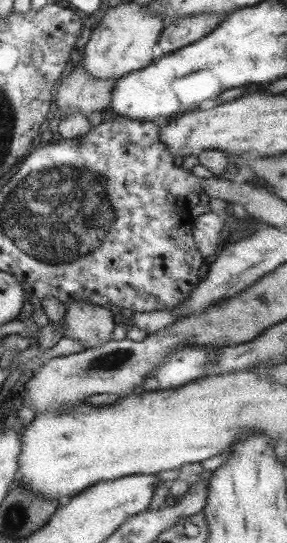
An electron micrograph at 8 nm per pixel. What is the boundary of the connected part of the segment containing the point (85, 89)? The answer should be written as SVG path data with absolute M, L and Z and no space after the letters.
M81 62L67 69L54 99L60 118L72 113L87 117L94 111L106 110L115 81L114 78L96 80L89 77Z

